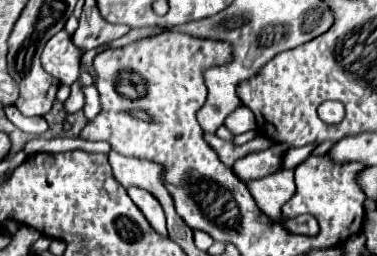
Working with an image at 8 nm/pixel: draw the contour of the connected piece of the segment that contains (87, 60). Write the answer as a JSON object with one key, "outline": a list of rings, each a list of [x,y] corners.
{"outline":[[[100,46],[94,49],[91,49],[83,54],[81,59],[81,65],[91,74],[93,81],[95,82],[95,71],[91,68],[93,64],[93,59],[101,52],[109,49],[108,46]]]}

